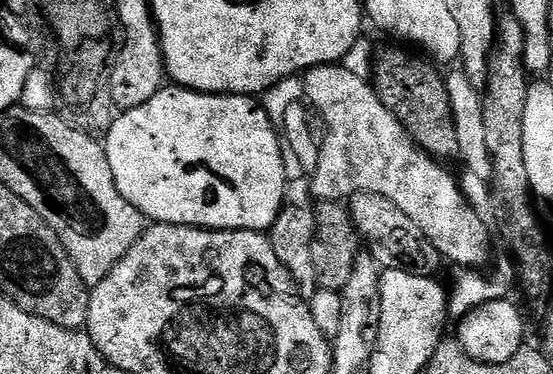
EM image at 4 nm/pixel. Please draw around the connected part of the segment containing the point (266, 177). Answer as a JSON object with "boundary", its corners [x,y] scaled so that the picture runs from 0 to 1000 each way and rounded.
{"boundary":[[[298,227],[286,251],[271,259],[271,270],[264,270],[264,281],[250,281],[250,291],[235,291],[233,297],[212,305],[203,321],[203,337],[192,353],[186,385],[192,420],[199,430],[199,463],[206,463],[206,484],[213,495],[213,516],[221,516],[221,527],[228,527],[228,537],[235,537],[235,548],[242,548],[242,559],[255,564],[262,588],[275,596],[306,596],[324,607],[362,607],[367,618],[467,618],[477,623],[492,610],[495,591],[517,551],[517,535],[514,535],[514,409],[517,420],[517,404],[510,390],[510,372],[503,358],[501,332],[492,326],[492,316],[481,305],[476,283],[461,262],[445,254],[373,254],[367,243],[344,243],[340,235],[324,227]]]}

